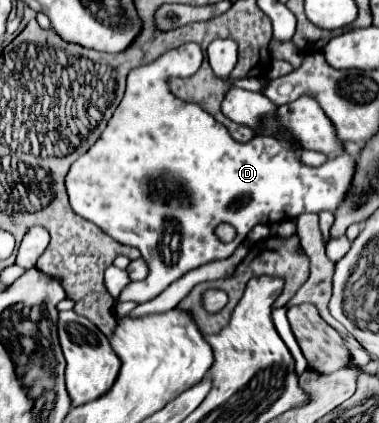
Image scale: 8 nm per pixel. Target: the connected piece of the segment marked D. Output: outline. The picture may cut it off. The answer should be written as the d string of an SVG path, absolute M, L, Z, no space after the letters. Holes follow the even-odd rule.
M190 43L164 53L162 57L158 57L158 61L150 65L134 69L128 77L124 99L116 107L104 133L70 167L66 175L66 191L74 213L92 221L114 241L136 247L148 265L148 277L138 283L128 283L118 295L118 303L150 301L190 269L230 257L234 249L246 239L248 231L258 223L270 225L282 219L298 217L302 213L334 211L338 207L338 201L342 201L346 189L350 187L350 177L354 175L354 157L340 155L338 159L328 159L320 167L306 167L298 161L294 151L282 147L280 141L274 141L270 137L254 137L248 143L236 143L228 135L226 127L214 121L202 107L176 99L168 89L168 79L196 73L200 63L202 51L198 45ZM158 177L182 183L188 191L188 203L180 205L178 197L166 201L152 199L152 179ZM220 223L228 223L236 229L236 237L230 243L222 243L216 237L214 229Z

